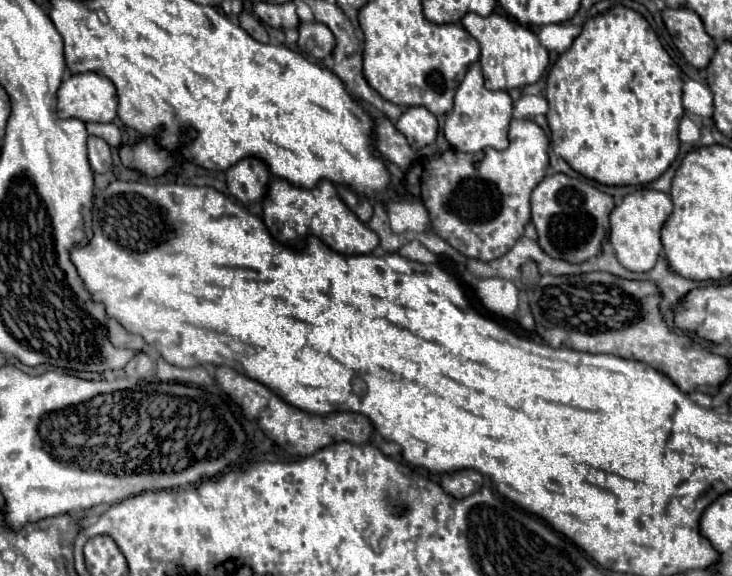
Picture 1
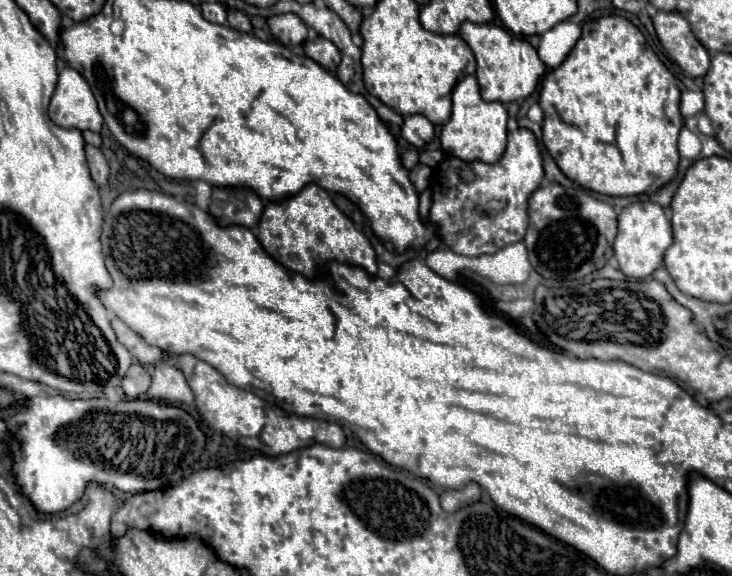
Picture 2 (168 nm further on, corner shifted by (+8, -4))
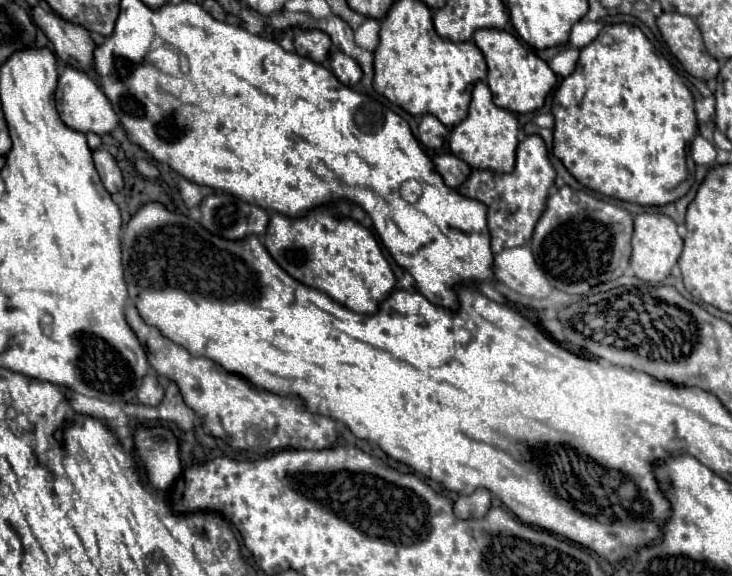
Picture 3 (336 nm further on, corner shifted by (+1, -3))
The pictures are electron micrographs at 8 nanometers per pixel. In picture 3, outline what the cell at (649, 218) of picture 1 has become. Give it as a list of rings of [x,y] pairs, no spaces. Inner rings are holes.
[[[641,213],[635,217],[635,233],[633,233],[633,255],[631,269],[637,279],[645,283],[661,283],[671,269],[677,265],[677,259],[683,251],[683,239],[677,233],[677,225],[671,217],[663,213]]]

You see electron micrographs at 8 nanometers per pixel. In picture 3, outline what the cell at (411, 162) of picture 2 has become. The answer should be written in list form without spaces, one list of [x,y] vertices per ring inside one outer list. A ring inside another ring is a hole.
[[[437,155],[433,159],[433,163],[435,163],[437,173],[443,177],[445,185],[453,187],[453,189],[457,189],[461,183],[465,183],[465,179],[471,173],[471,167],[465,161],[457,159],[455,155]]]

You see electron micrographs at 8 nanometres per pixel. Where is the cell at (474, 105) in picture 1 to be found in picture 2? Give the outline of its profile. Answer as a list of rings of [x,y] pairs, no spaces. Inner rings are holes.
[[[466,76],[456,84],[452,92],[452,116],[440,132],[440,144],[444,152],[460,160],[482,160],[486,164],[494,164],[506,150],[506,120],[508,112],[504,104],[482,100],[476,76]]]

